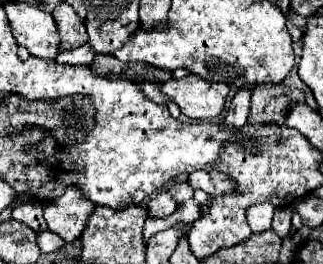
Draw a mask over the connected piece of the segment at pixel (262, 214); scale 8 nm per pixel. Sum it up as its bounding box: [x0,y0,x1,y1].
[247,201,275,233]

